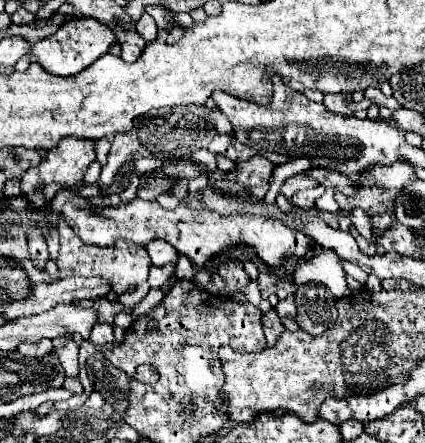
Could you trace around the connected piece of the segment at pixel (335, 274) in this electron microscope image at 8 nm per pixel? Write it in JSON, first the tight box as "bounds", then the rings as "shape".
{"bounds":[295,249,351,299],"shape":[[[321,249],[311,259],[299,261],[295,267],[295,283],[301,285],[309,282],[325,285],[335,299],[351,295],[341,261],[335,253],[331,253],[331,249]]]}

